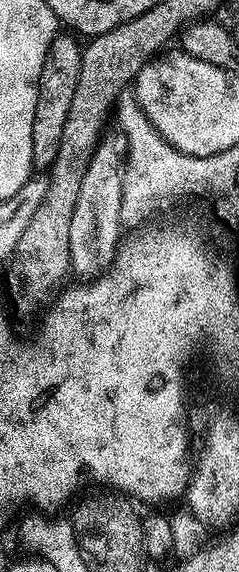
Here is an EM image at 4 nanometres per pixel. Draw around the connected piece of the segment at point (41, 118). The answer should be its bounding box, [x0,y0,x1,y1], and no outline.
[27,33,82,169]

